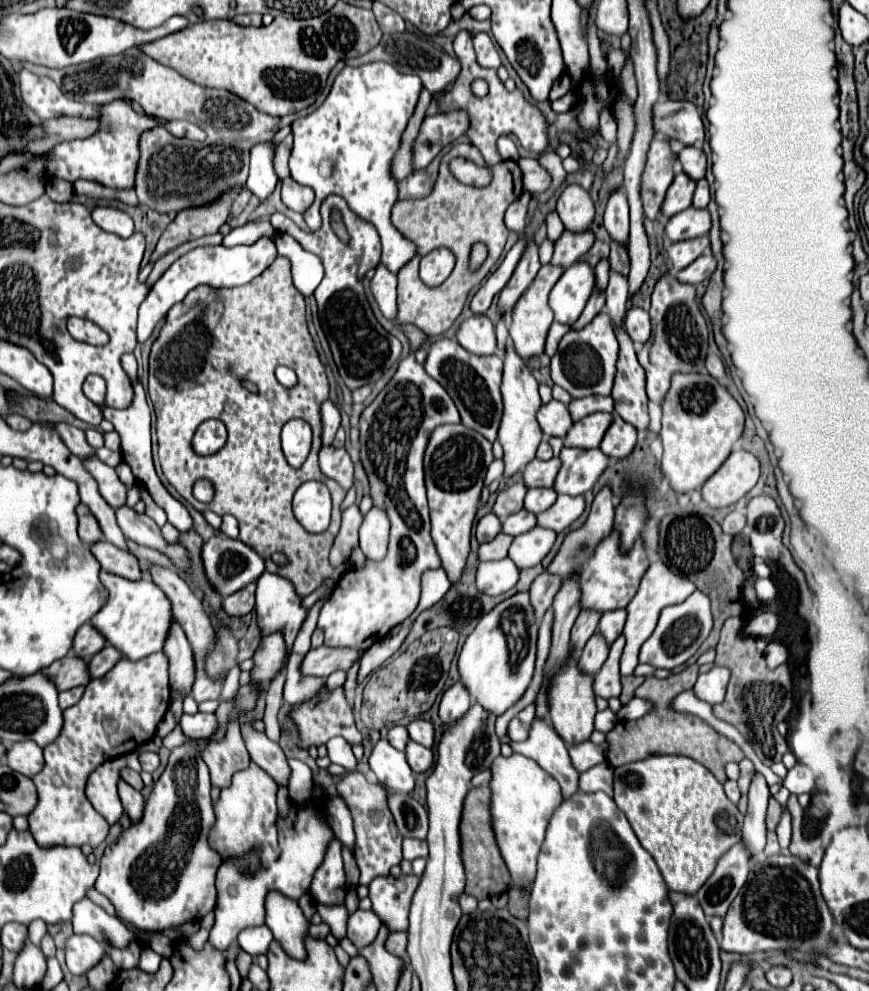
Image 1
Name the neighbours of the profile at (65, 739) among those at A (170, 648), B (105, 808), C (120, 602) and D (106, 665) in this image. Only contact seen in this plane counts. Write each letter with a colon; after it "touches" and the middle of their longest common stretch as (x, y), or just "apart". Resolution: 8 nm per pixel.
A: touches (168, 668)
B: touches (87, 796)
C: touches (142, 657)
D: touches (110, 669)

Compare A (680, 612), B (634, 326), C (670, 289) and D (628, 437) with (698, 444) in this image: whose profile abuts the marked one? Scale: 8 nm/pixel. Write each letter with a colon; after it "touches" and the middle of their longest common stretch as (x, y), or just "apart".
A: apart
B: apart
C: touches (681, 373)
D: apart

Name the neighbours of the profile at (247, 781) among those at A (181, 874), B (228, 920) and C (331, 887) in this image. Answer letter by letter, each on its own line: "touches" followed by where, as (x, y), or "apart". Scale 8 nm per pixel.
A: touches (210, 831)
B: touches (260, 849)
C: apart

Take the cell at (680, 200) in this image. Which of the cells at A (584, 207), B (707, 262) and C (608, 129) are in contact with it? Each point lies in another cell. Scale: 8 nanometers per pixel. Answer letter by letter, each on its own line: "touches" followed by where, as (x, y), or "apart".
A: apart
B: apart
C: apart

